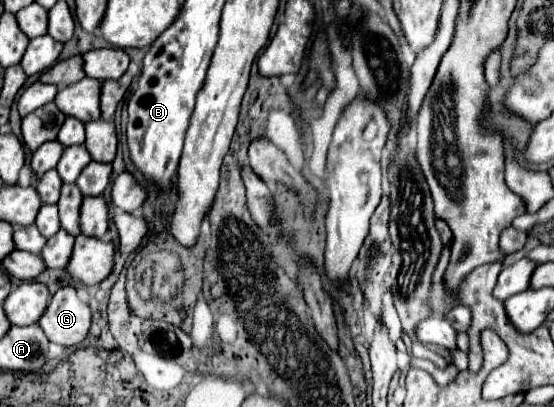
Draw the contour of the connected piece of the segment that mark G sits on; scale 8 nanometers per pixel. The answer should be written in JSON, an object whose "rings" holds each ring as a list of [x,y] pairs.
{"rings":[[[62,287],[52,295],[38,325],[52,343],[78,345],[90,327],[90,307],[78,299],[74,287]]]}

